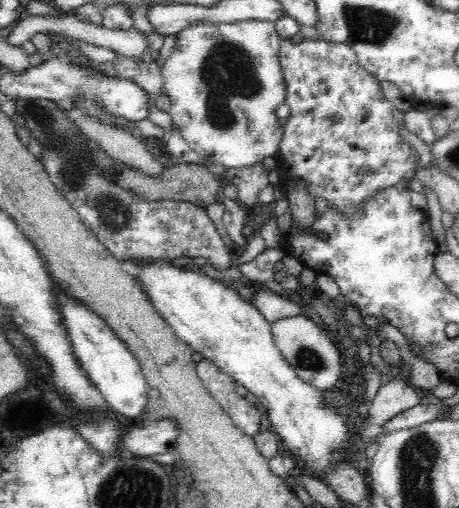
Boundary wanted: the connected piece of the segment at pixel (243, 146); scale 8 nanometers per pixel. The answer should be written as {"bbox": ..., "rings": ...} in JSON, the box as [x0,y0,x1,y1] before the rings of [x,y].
{"bbox":[161,19,286,168],"rings":[[[242,19],[242,21],[234,21],[235,23],[218,23],[206,24],[203,21],[194,21],[190,25],[186,25],[178,34],[173,37],[174,45],[172,51],[161,67],[161,74],[164,80],[164,94],[169,96],[171,100],[171,108],[169,115],[180,128],[180,133],[184,136],[186,143],[202,158],[222,165],[226,168],[243,168],[258,162],[266,157],[274,156],[278,143],[282,139],[282,125],[276,119],[275,110],[284,103],[284,93],[286,93],[286,82],[282,79],[280,65],[280,43],[281,39],[276,34],[275,25],[272,21],[262,21],[261,19]]]}

